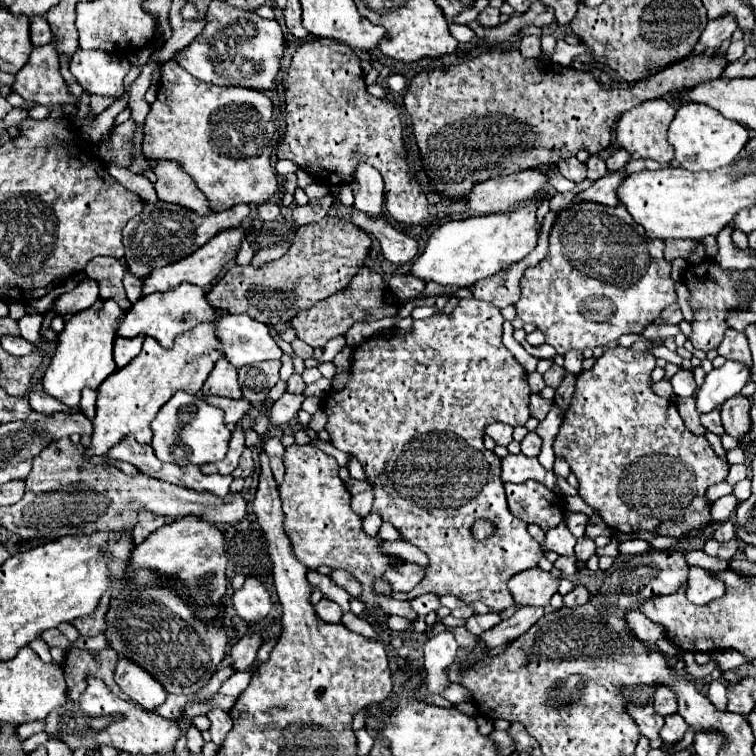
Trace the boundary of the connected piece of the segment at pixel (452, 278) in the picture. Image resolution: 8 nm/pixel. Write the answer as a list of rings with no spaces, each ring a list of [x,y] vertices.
[[[536,205],[516,207],[506,213],[490,213],[444,223],[430,235],[428,245],[414,261],[410,275],[422,281],[434,281],[442,287],[472,287],[476,281],[508,269],[508,265],[522,261],[536,247],[536,209]]]

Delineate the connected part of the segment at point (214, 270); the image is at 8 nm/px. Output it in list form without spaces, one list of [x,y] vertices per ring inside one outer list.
[[[246,227],[220,231],[216,237],[212,237],[212,241],[208,241],[204,247],[200,247],[196,253],[192,253],[192,257],[184,257],[184,259],[180,259],[180,261],[176,261],[172,265],[166,265],[164,269],[156,269],[156,273],[152,273],[152,277],[144,277],[142,295],[150,295],[154,291],[170,291],[170,289],[178,287],[184,281],[188,281],[192,285],[198,285],[202,289],[210,289],[212,281],[222,271],[222,267],[228,263],[228,259],[232,261],[238,255],[242,235],[246,235]]]

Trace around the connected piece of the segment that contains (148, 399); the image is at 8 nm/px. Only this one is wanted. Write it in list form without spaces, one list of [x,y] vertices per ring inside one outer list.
[[[216,321],[200,323],[188,333],[182,333],[180,337],[176,337],[172,349],[164,349],[154,337],[144,337],[140,355],[126,367],[112,373],[112,377],[108,377],[108,381],[104,381],[104,385],[100,385],[98,389],[94,435],[88,455],[104,455],[112,445],[122,441],[130,433],[138,443],[150,443],[150,423],[160,407],[180,389],[196,395],[208,379],[216,361],[224,357],[224,353],[220,353],[216,345],[220,345],[216,341]]]

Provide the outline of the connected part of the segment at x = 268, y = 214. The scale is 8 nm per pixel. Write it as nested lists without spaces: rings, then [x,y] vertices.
[[[264,203],[264,205],[258,207],[258,217],[264,223],[272,223],[278,215],[280,215],[280,207],[276,203]]]

